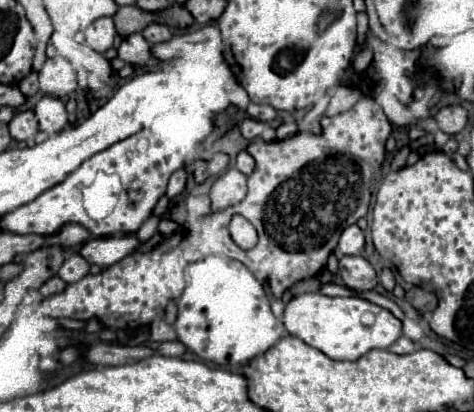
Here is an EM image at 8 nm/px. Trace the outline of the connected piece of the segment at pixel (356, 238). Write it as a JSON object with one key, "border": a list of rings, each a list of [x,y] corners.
{"border":[[[353,224],[353,226],[343,230],[337,250],[339,250],[339,254],[359,254],[363,244],[365,244],[363,242],[363,232],[361,232],[361,228],[357,224]]]}

